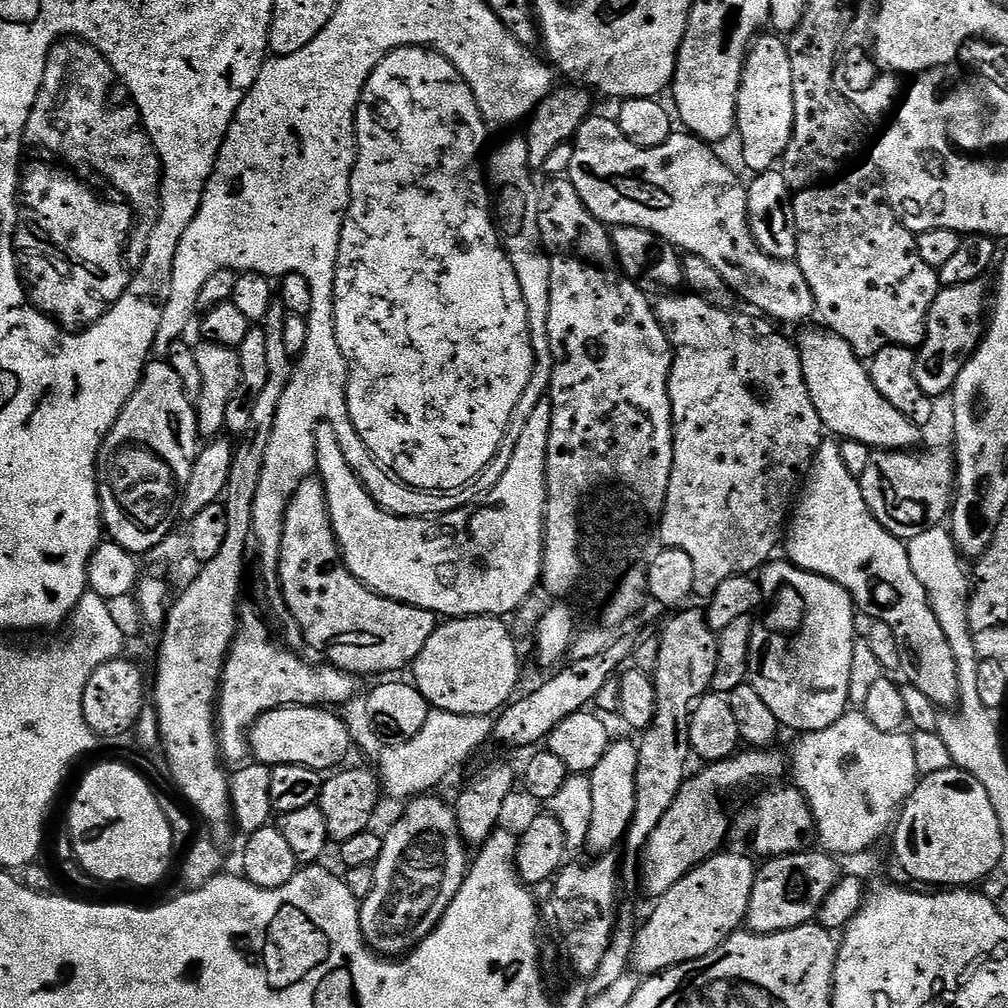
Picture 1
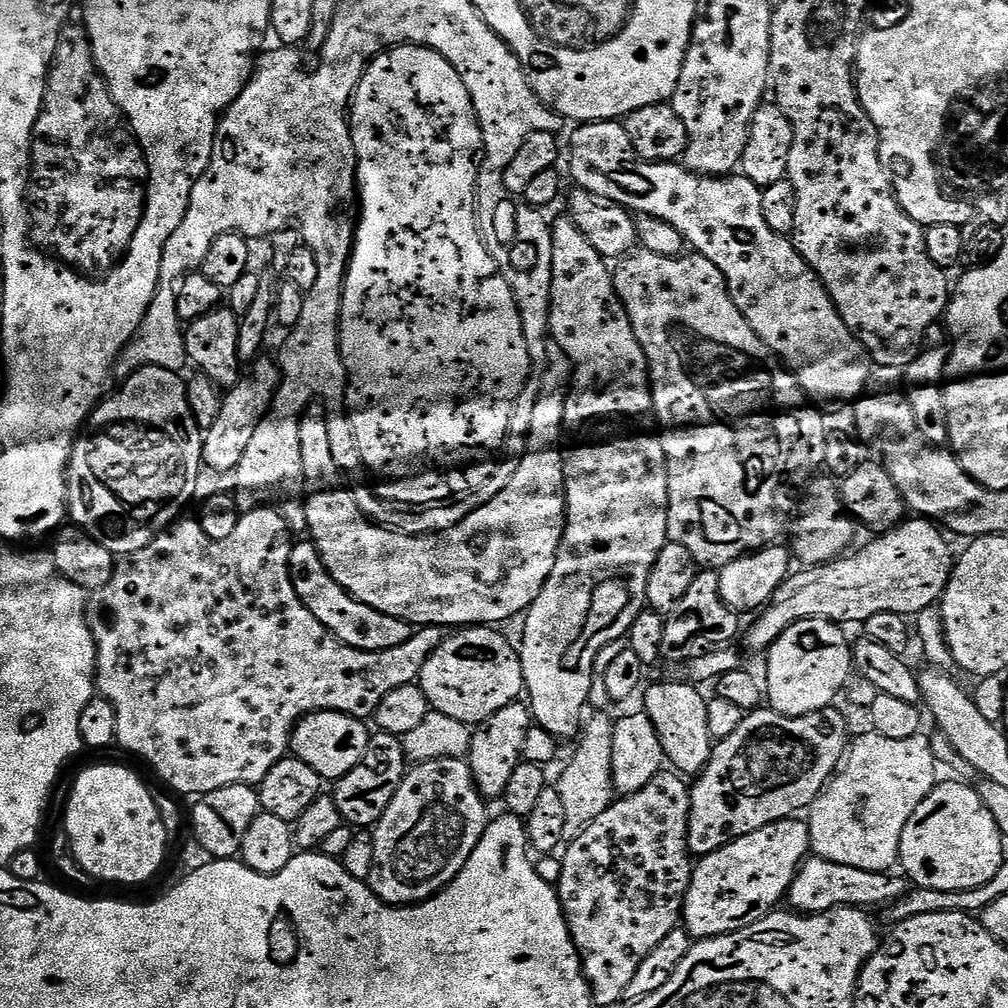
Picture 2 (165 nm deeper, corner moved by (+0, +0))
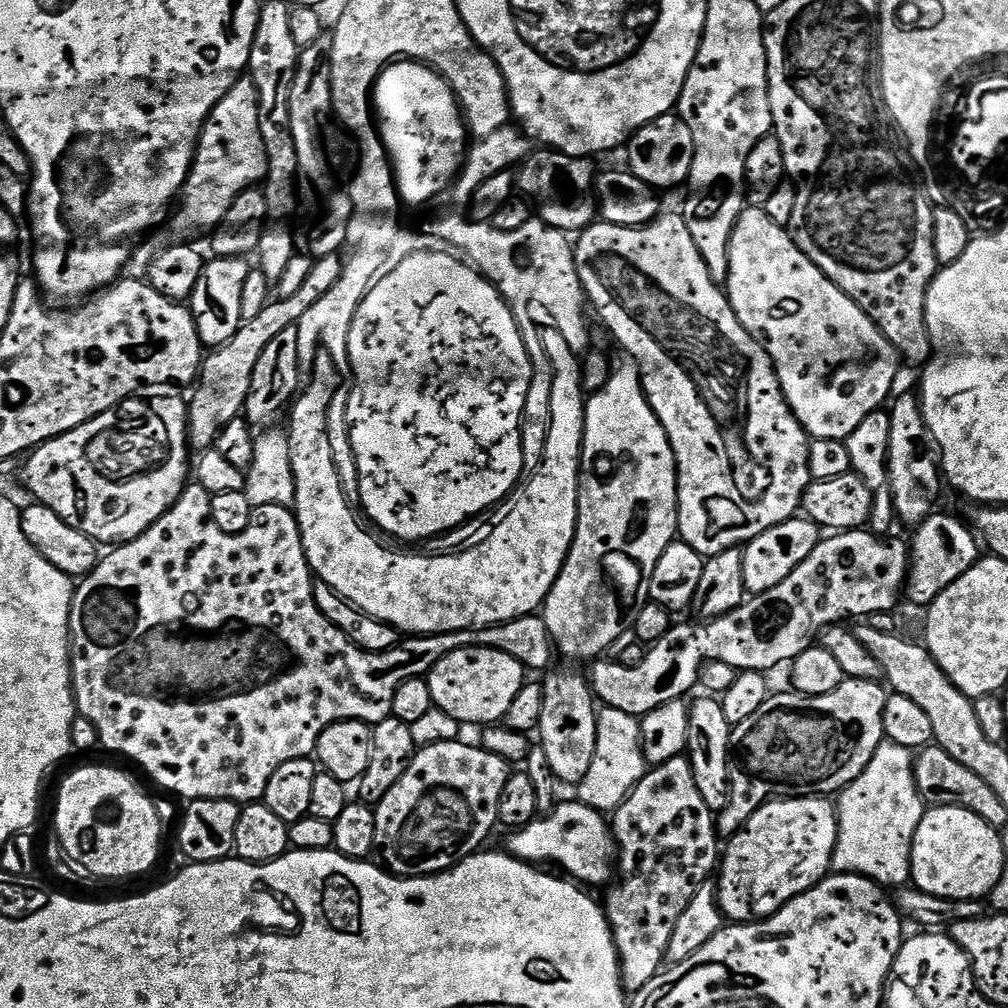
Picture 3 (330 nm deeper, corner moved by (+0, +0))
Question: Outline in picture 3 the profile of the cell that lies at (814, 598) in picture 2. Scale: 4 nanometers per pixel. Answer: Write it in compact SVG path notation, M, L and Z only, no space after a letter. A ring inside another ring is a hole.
M937 510L923 520L910 539L910 567L906 581L906 596L916 604L927 606L950 586L970 566L977 564L982 555L982 544L975 531L956 516L947 516L943 510Z

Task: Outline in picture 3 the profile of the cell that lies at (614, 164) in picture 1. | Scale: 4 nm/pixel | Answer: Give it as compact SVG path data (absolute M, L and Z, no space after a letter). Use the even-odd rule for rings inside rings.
M745 207L744 212L734 226L732 237L728 243L726 295L730 306L734 310L734 314L738 318L738 322L742 322L744 329L765 348L766 354L772 359L777 377L781 382L781 388L785 394L785 400L812 440L834 438L835 440L843 441L850 434L854 434L854 430L862 422L862 418L866 418L866 414L881 411L889 403L890 397L893 395L892 387L896 384L896 375L899 374L900 368L902 369L901 358L894 350L894 346L885 338L882 330L878 330L876 323L852 299L846 294L842 294L842 290L838 290L838 286L834 286L834 282L830 282L830 278L826 278L826 274L822 274L822 270L818 270L818 266L814 266L814 262L810 262L810 258L806 258L806 254L802 254L800 247L792 240L791 231L788 228L778 226L772 221L770 214L766 214L763 207Z

